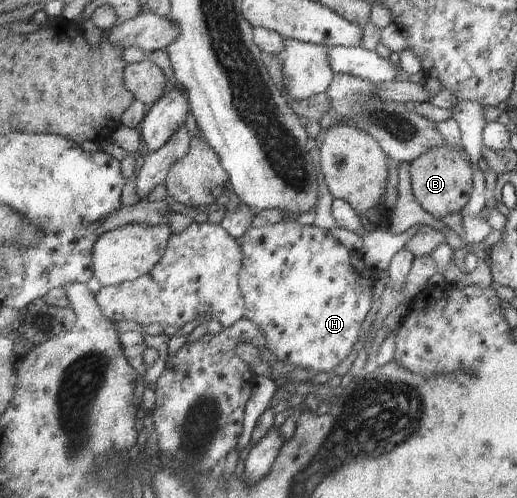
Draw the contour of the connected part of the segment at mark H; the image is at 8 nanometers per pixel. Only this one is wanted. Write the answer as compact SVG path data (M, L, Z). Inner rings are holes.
M287 218L278 224L252 227L238 241L243 249L239 281L245 299L244 318L262 329L268 350L276 359L311 369L318 379L334 375L333 369L353 353L366 317L373 315L377 302L372 300L372 291L379 280L378 273L367 265L360 250L353 252L344 247L330 233L329 225L320 222L308 226Z

